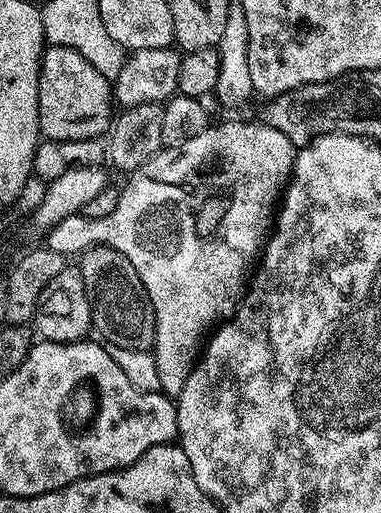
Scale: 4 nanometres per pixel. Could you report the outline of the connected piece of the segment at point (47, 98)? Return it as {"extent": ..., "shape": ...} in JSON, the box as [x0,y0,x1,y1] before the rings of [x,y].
{"extent":[38,46,114,144],"shape":[[[45,46],[44,56],[40,58],[40,80],[38,81],[38,117],[40,133],[45,140],[57,143],[79,144],[79,139],[96,139],[111,128],[114,118],[114,87],[109,76],[104,75],[82,53],[69,47]]]}

